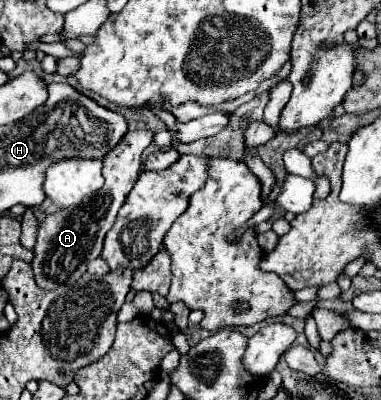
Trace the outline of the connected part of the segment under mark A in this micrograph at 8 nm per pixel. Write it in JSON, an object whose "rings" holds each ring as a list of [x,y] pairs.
{"rings":[[[152,130],[128,132],[122,138],[122,142],[114,150],[110,150],[104,158],[102,174],[106,182],[102,190],[88,202],[82,202],[82,206],[78,208],[64,208],[46,216],[46,220],[38,228],[38,242],[34,246],[34,260],[32,260],[34,276],[40,288],[52,290],[60,284],[74,284],[86,272],[86,264],[100,256],[104,236],[112,228],[118,208],[122,206],[126,194],[134,186],[142,166],[140,160],[142,152],[152,144],[152,140],[154,140]]]}

